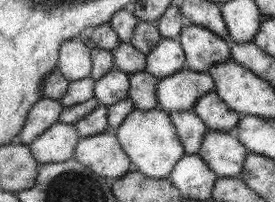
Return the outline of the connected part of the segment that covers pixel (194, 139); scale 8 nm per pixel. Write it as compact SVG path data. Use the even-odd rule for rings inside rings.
M192 110L168 113L168 117L170 123L174 126L184 153L197 153L203 137L208 132L207 127L200 121L200 118L193 114Z

